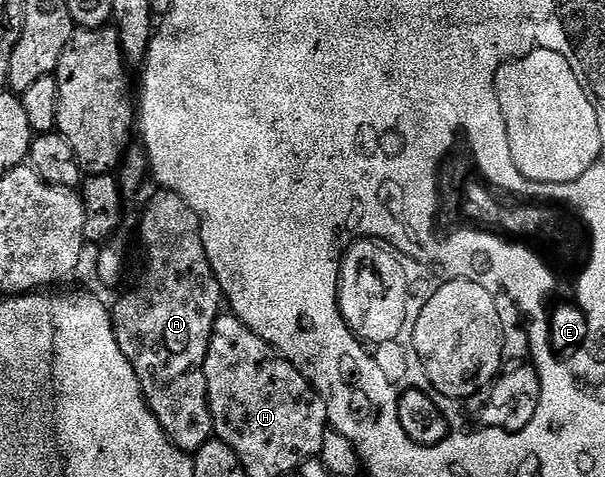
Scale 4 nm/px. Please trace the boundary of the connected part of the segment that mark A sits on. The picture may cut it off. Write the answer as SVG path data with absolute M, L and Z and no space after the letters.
M161 187L153 191L142 213L142 253L146 262L134 289L112 305L114 334L124 359L136 371L146 406L156 415L170 442L193 455L214 437L204 359L224 298L204 251L196 211L176 191Z

